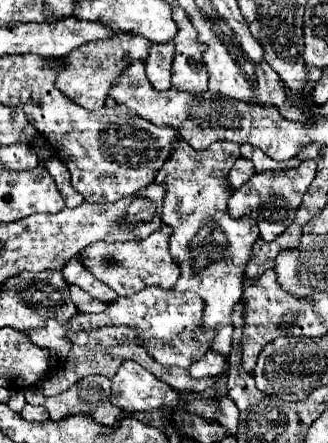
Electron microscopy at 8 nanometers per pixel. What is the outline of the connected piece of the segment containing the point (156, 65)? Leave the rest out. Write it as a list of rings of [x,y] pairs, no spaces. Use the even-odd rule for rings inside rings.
[[[152,43],[148,61],[146,61],[146,75],[154,89],[164,91],[170,85],[170,69],[174,59],[174,43]]]

